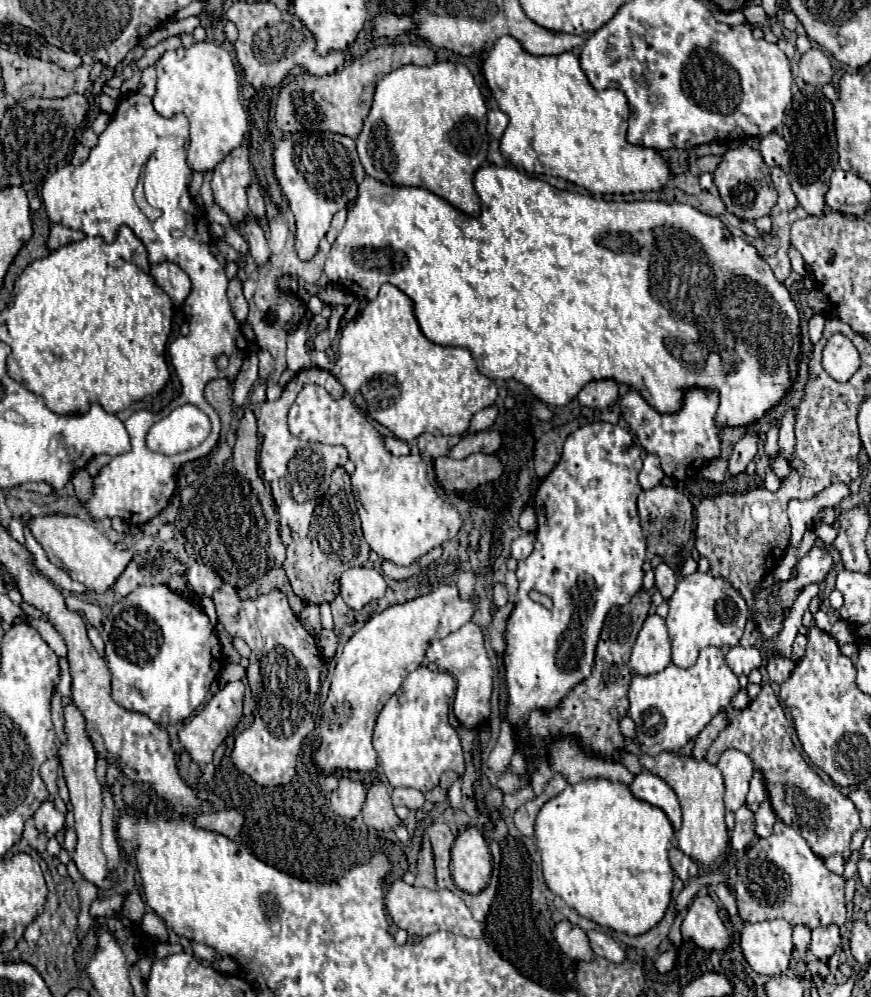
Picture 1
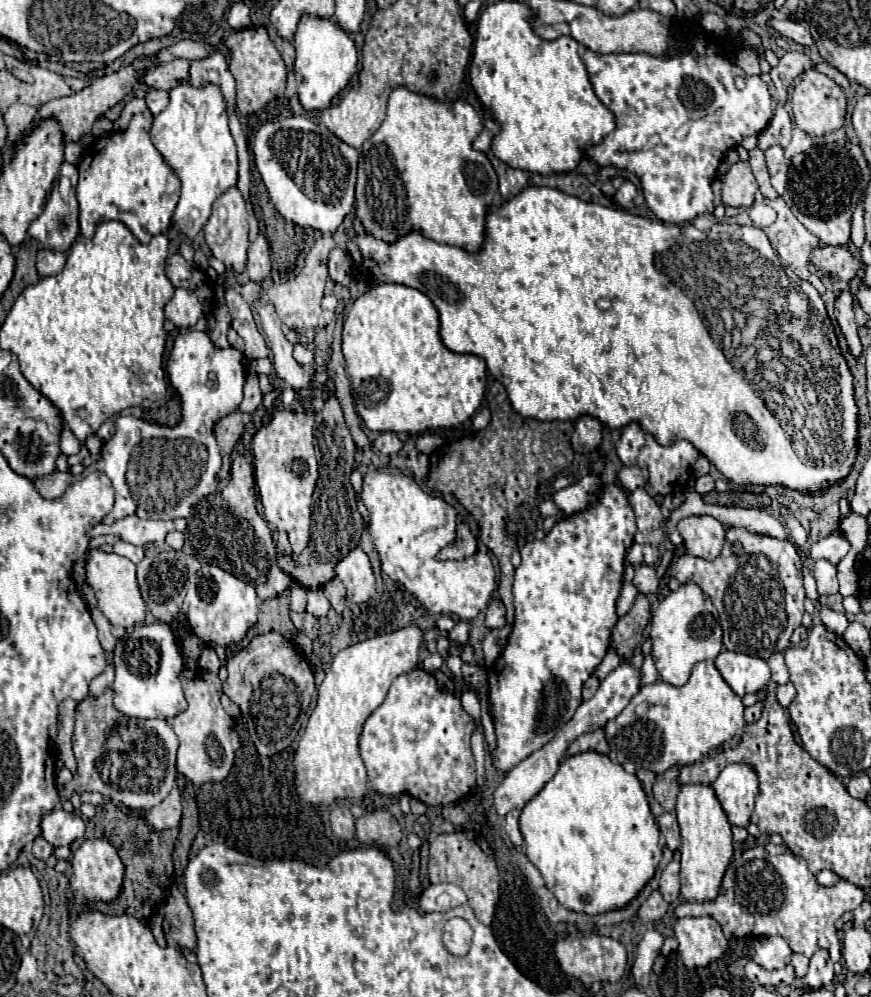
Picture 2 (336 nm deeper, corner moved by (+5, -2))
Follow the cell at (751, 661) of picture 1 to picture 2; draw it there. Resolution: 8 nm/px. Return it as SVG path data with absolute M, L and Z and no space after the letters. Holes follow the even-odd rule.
M721 651L715 659L715 667L739 697L757 693L771 679L771 671L763 659L743 653Z

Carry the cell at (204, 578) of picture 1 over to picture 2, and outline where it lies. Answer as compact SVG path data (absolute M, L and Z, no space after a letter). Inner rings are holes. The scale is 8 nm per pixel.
M205 565L197 575L201 575L195 585L189 587L183 601L183 613L193 629L193 633L207 647L227 647L229 643L239 643L247 631L257 623L257 593L255 587L243 579L233 577L231 573L219 569L217 565Z

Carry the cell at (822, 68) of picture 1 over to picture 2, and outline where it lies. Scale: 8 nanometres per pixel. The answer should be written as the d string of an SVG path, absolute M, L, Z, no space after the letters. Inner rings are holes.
M809 69L795 79L791 105L793 105L795 125L809 135L817 135L817 137L819 135L829 135L829 133L843 127L845 105L847 105L843 89L833 79L829 79L827 75L815 71L815 69Z

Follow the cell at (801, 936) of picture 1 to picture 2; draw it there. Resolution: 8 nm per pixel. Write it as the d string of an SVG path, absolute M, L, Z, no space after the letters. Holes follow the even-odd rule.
M795 953L795 955L793 955L793 961L791 961L791 965L795 967L795 977L803 977L803 975L807 973L809 959L807 959L805 955L799 955L799 953Z

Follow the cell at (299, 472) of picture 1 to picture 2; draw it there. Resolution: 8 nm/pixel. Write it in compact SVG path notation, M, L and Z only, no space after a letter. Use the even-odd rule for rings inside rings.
M283 409L277 411L273 419L253 437L253 467L259 497L265 507L263 517L271 527L289 535L289 543L295 555L299 555L309 543L311 499L319 479L313 449L313 423L315 413L293 413Z

